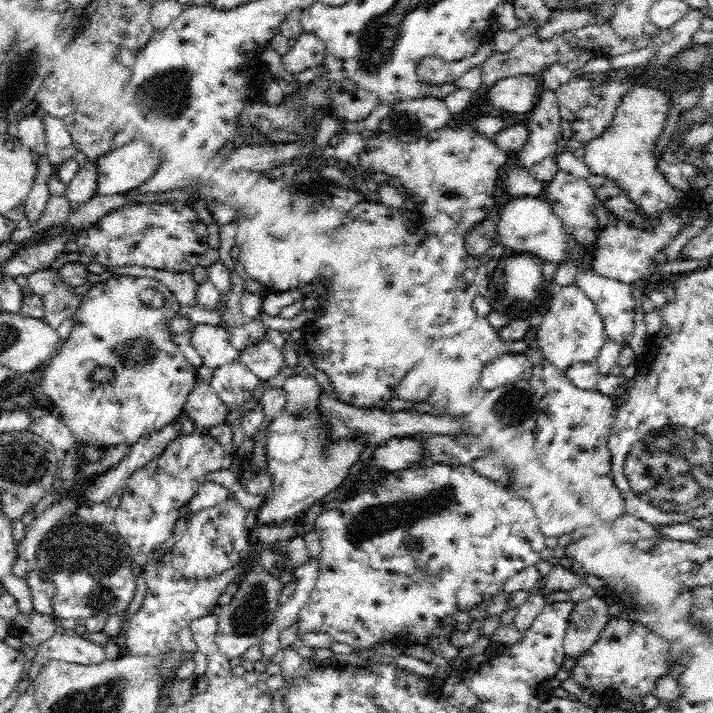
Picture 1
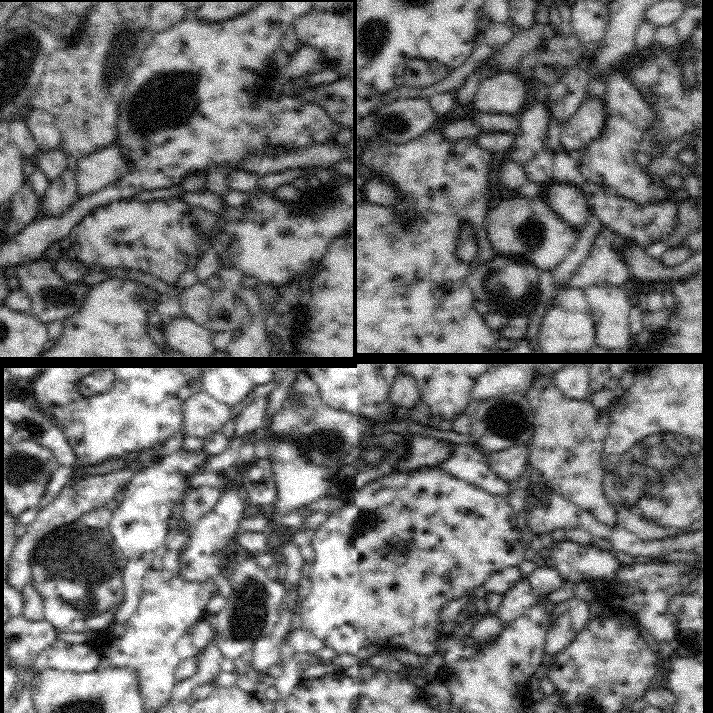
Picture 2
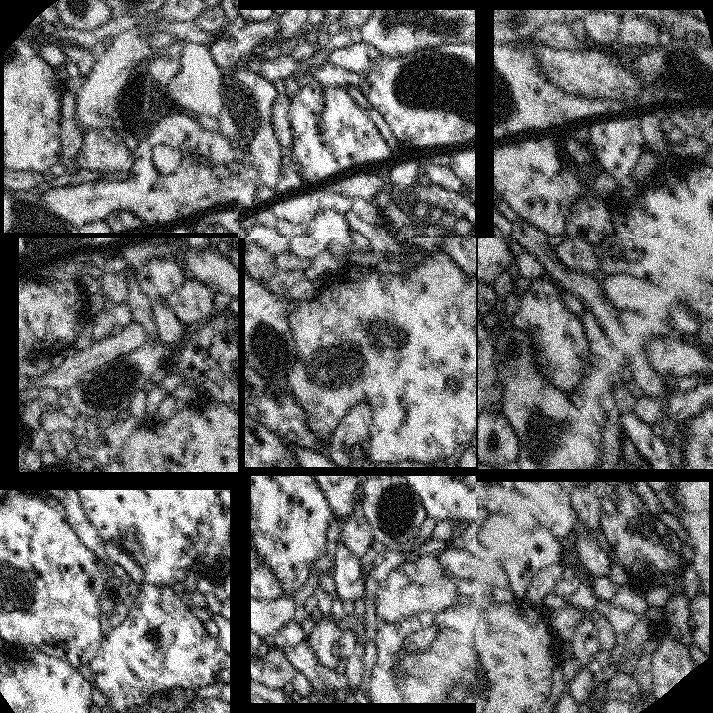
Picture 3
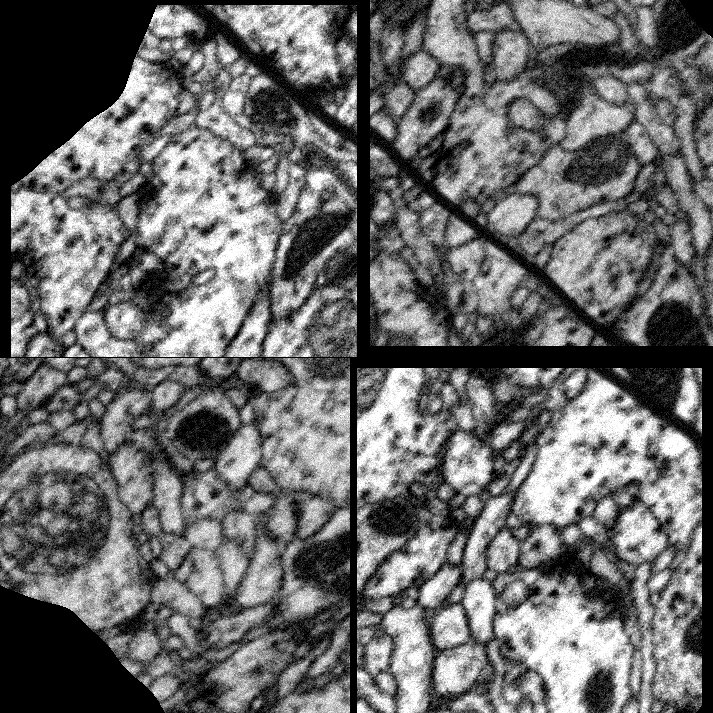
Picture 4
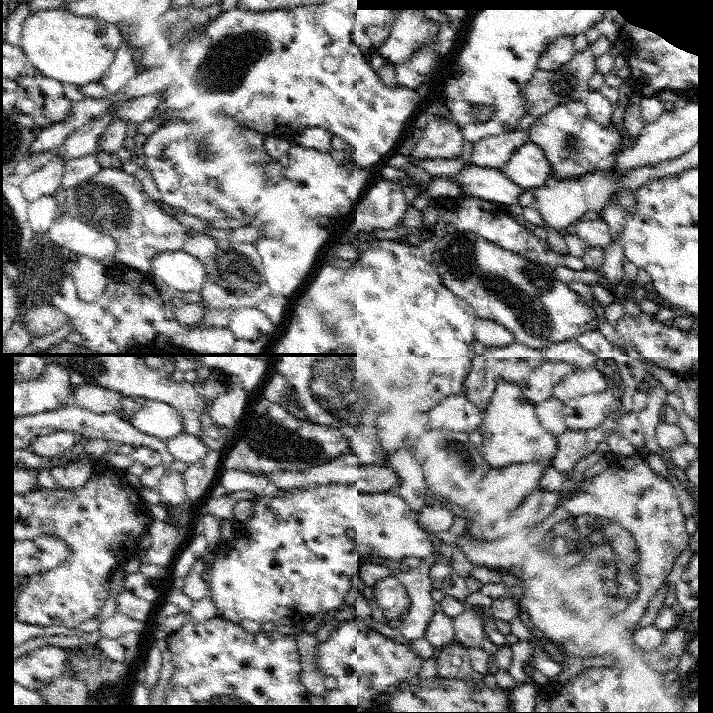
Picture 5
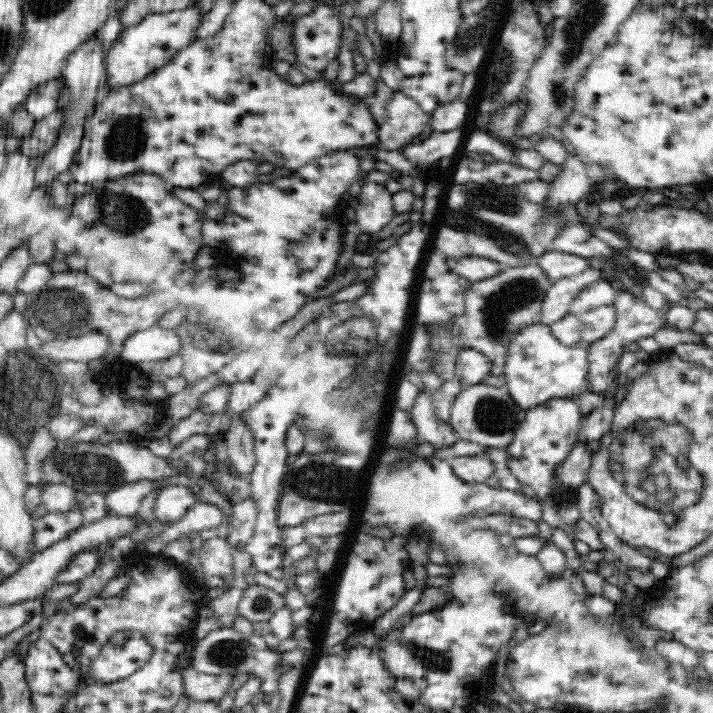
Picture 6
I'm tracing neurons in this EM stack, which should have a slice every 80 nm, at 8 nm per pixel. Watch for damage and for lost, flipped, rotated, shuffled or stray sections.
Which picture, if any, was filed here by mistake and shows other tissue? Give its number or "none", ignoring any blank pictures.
none

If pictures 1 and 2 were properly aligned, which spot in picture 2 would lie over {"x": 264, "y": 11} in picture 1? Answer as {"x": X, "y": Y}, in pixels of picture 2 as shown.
{"x": 265, "y": 18}

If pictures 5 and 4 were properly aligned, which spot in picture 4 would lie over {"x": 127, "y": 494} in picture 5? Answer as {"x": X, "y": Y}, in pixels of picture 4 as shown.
{"x": 321, "y": 85}

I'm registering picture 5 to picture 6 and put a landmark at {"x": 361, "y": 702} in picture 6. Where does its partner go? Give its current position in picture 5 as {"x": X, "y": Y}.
{"x": 264, "y": 682}

